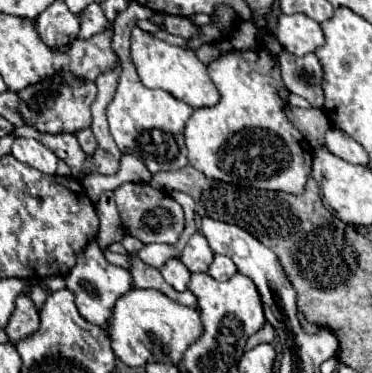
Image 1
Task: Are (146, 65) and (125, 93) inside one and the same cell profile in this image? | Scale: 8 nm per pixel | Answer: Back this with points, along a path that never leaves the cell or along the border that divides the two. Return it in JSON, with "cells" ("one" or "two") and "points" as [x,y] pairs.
{"cells":"two","points":[[133,28],[130,35],[130,53],[142,83],[150,89],[169,91],[176,99],[189,103],[194,109]]}

